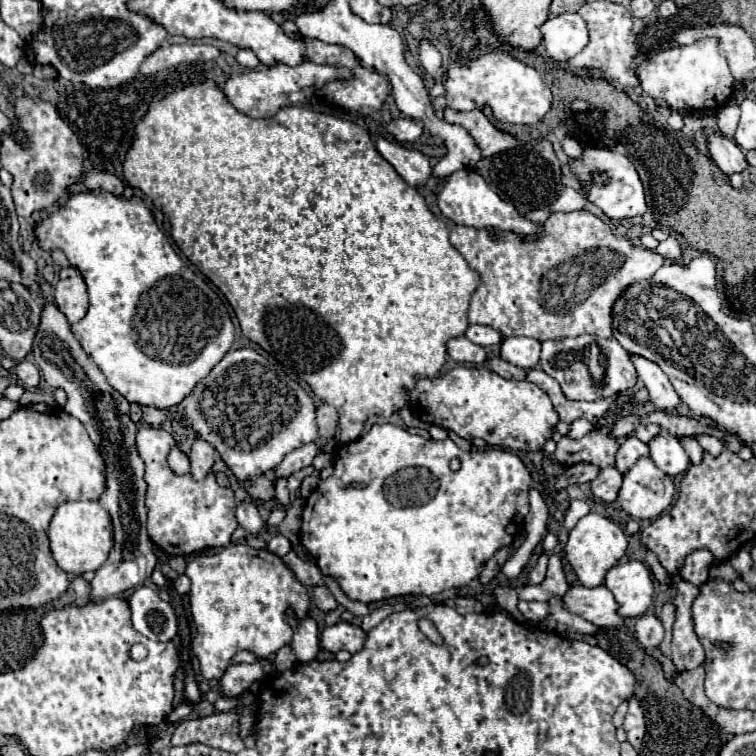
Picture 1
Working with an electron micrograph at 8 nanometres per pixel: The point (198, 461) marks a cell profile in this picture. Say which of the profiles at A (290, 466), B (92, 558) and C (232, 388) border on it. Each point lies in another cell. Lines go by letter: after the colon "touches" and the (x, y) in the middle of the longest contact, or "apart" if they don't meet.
A: apart
B: apart
C: touches (208, 441)

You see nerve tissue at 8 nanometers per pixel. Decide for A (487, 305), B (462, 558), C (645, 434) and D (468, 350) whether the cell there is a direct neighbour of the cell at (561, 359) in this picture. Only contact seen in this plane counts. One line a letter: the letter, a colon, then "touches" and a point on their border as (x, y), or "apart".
A: touches (578, 335)
B: apart
C: apart
D: apart

